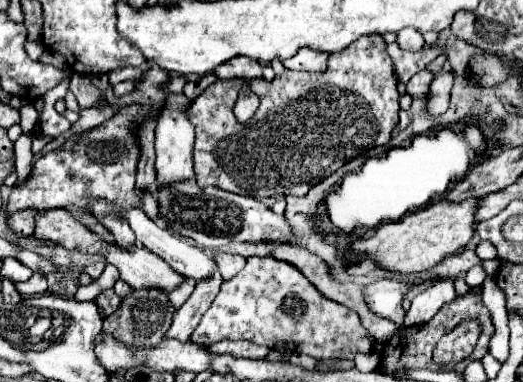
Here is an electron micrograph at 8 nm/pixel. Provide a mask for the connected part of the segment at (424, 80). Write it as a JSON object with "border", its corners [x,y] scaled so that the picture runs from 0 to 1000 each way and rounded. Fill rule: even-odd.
{"border":[[[805,183],[805,188],[797,188],[797,194],[778,215],[778,246],[782,246],[786,257],[813,262],[824,209],[828,209],[828,194],[824,194],[820,183]]]}

